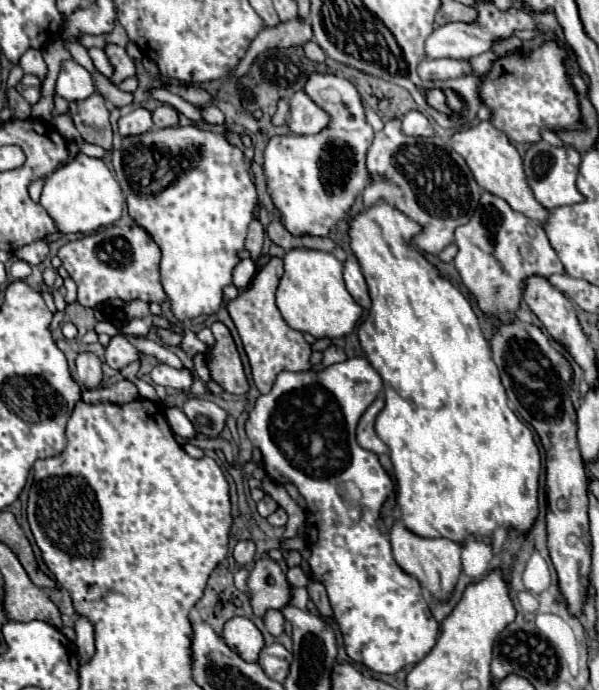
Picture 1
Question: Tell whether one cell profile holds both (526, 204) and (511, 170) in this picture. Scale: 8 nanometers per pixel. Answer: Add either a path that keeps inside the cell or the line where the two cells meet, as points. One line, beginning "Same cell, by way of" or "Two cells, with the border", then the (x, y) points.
Same cell, by way of (519, 187)

